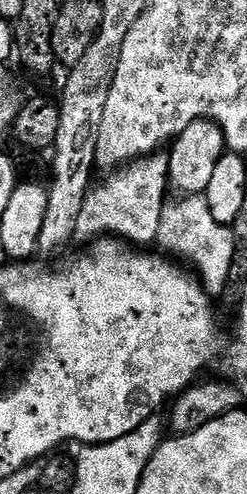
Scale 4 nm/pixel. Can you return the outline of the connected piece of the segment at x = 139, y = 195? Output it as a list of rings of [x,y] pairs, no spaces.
[[[169,153],[147,154],[107,173],[99,186],[98,183],[91,185],[76,223],[73,241],[89,244],[103,236],[113,236],[138,248],[149,247],[146,246],[149,242],[150,245],[157,243],[160,216],[168,201],[169,163]]]

